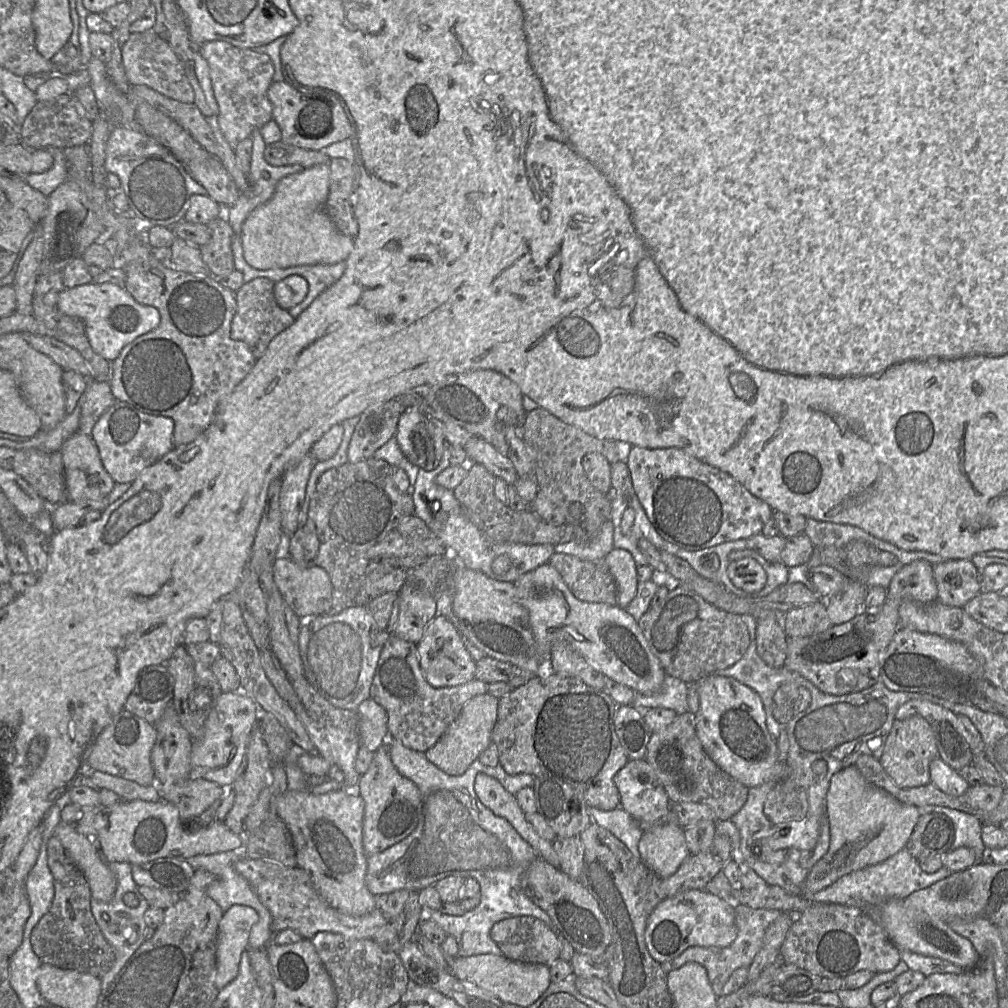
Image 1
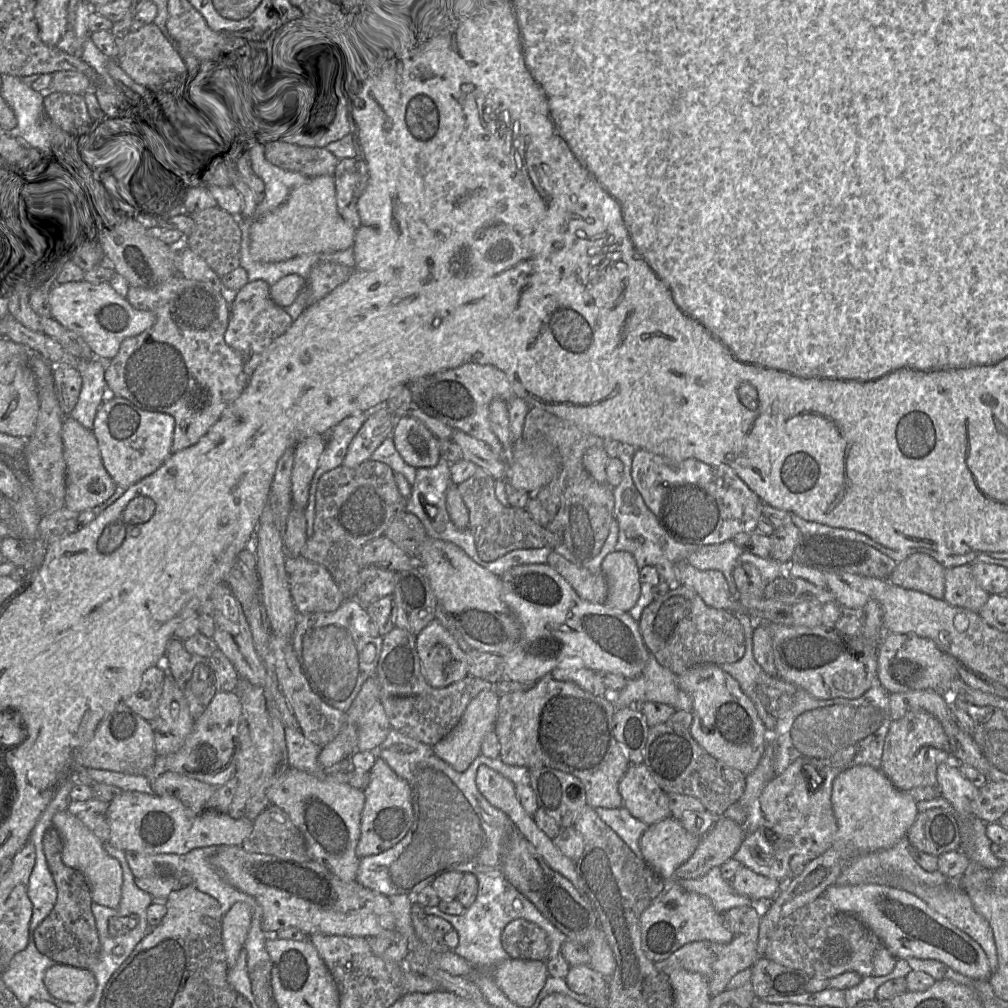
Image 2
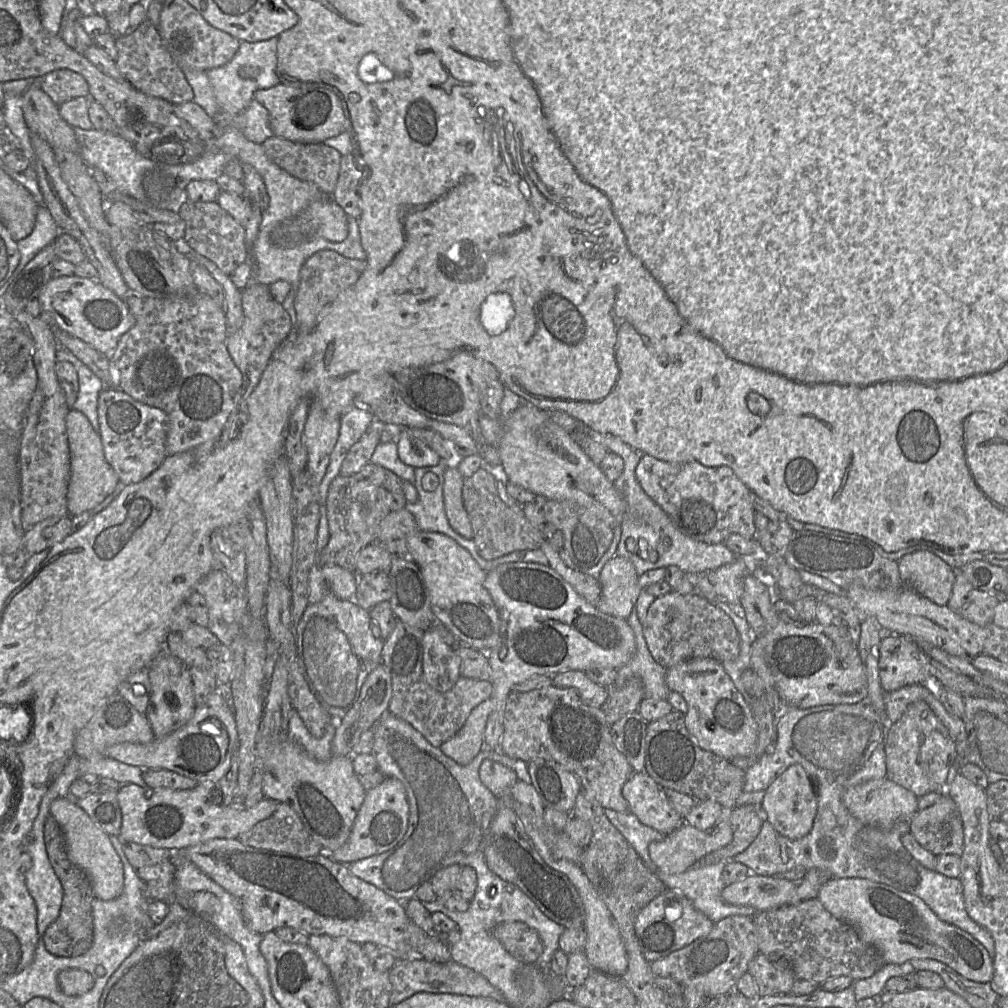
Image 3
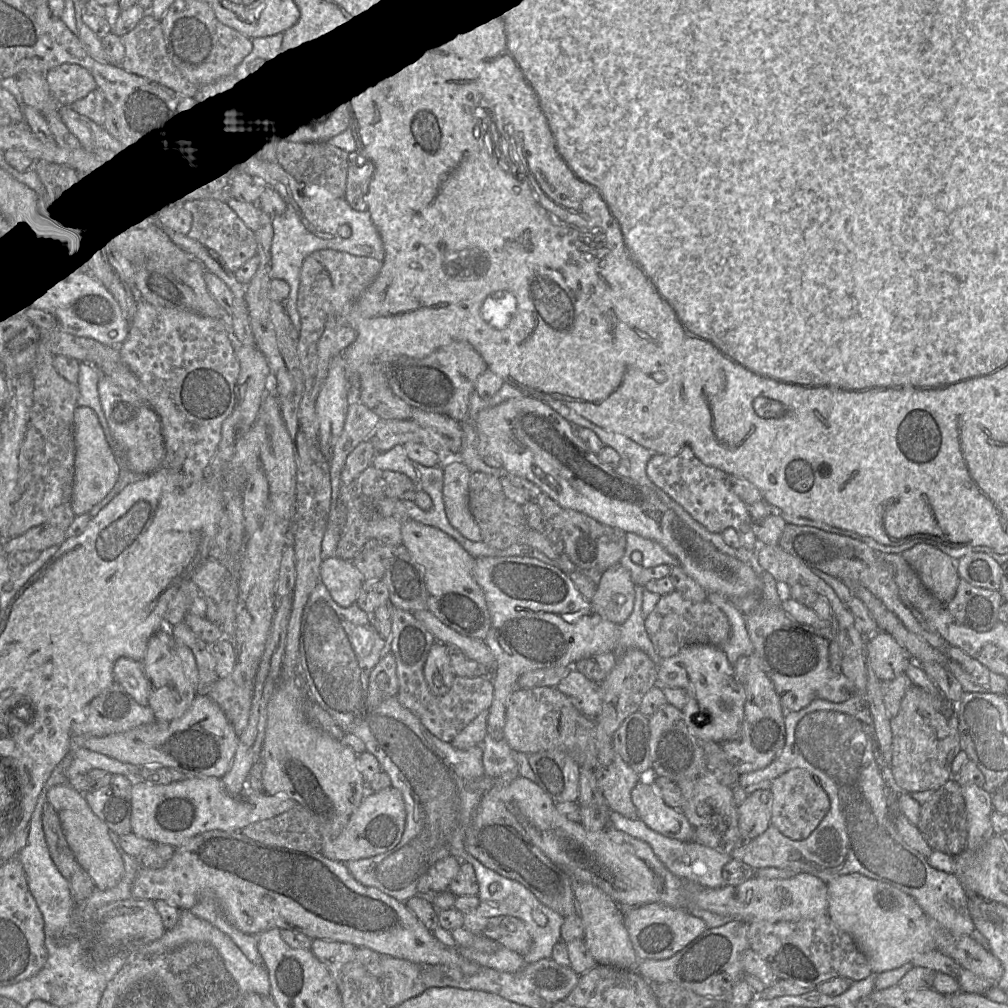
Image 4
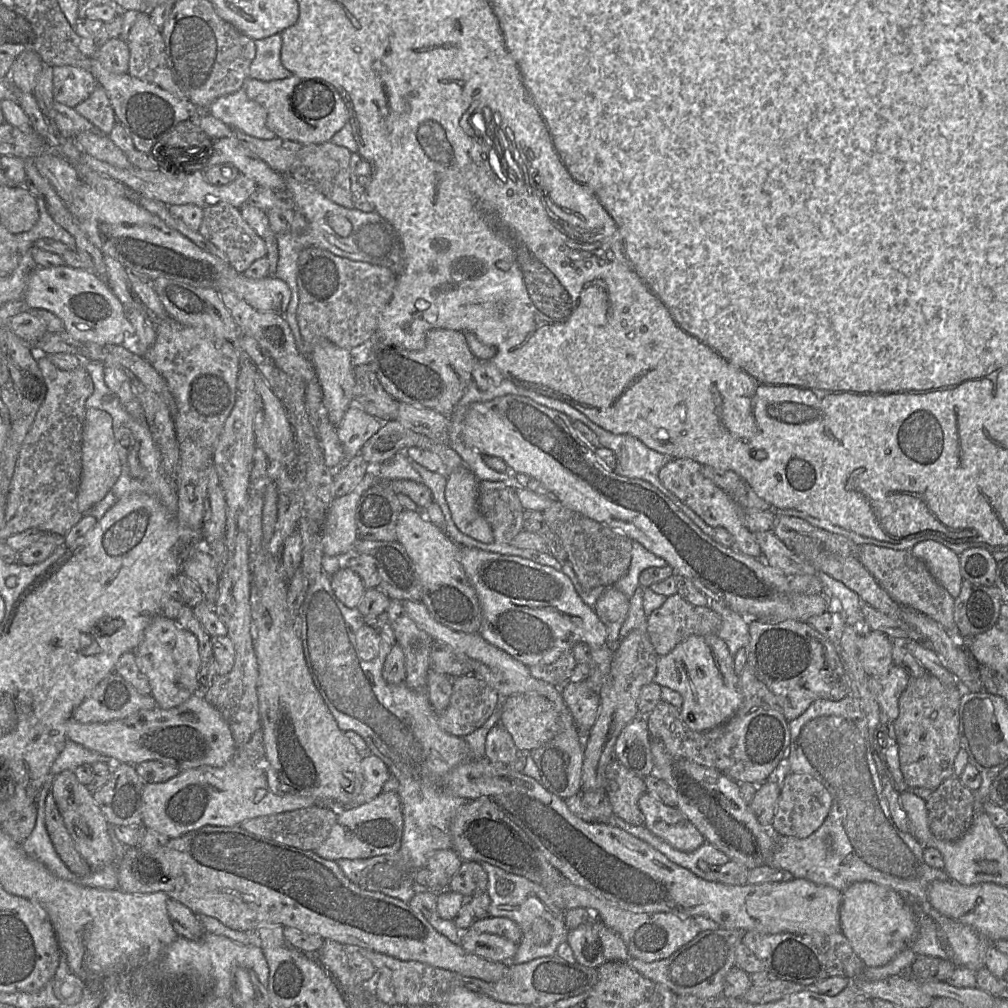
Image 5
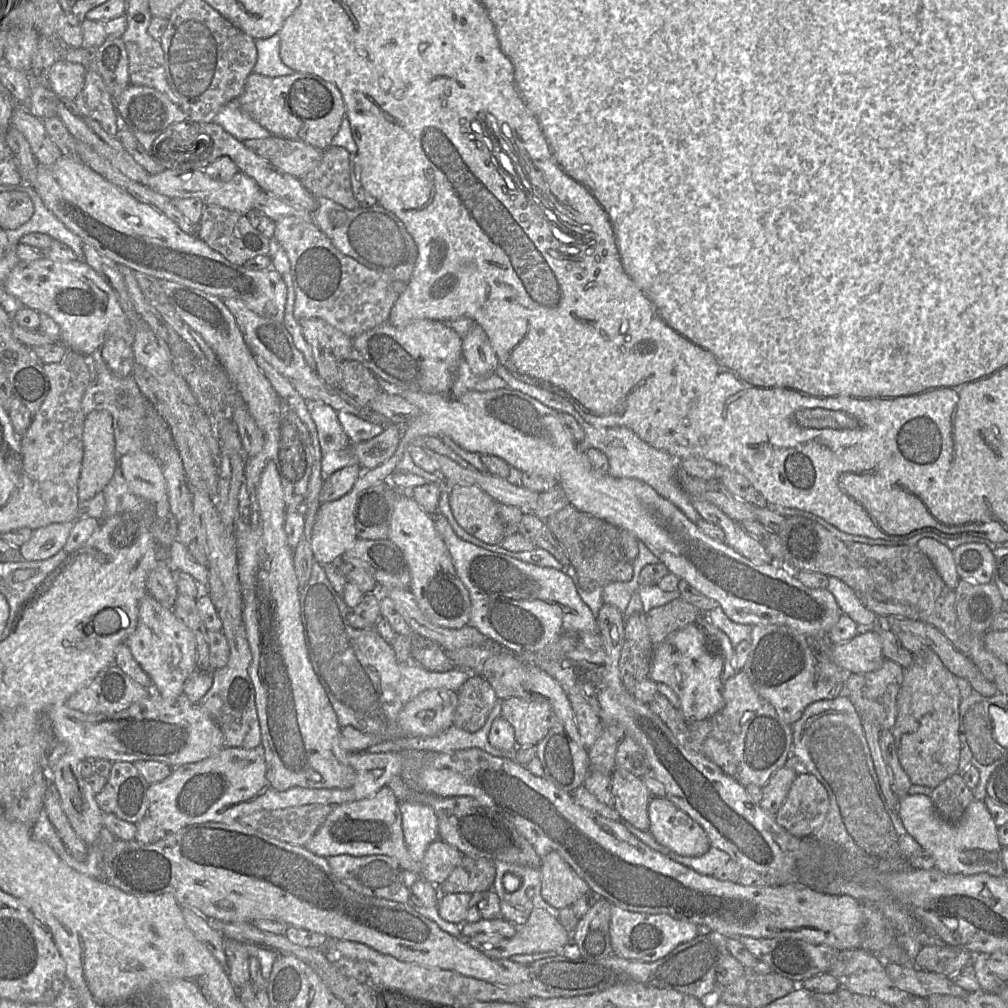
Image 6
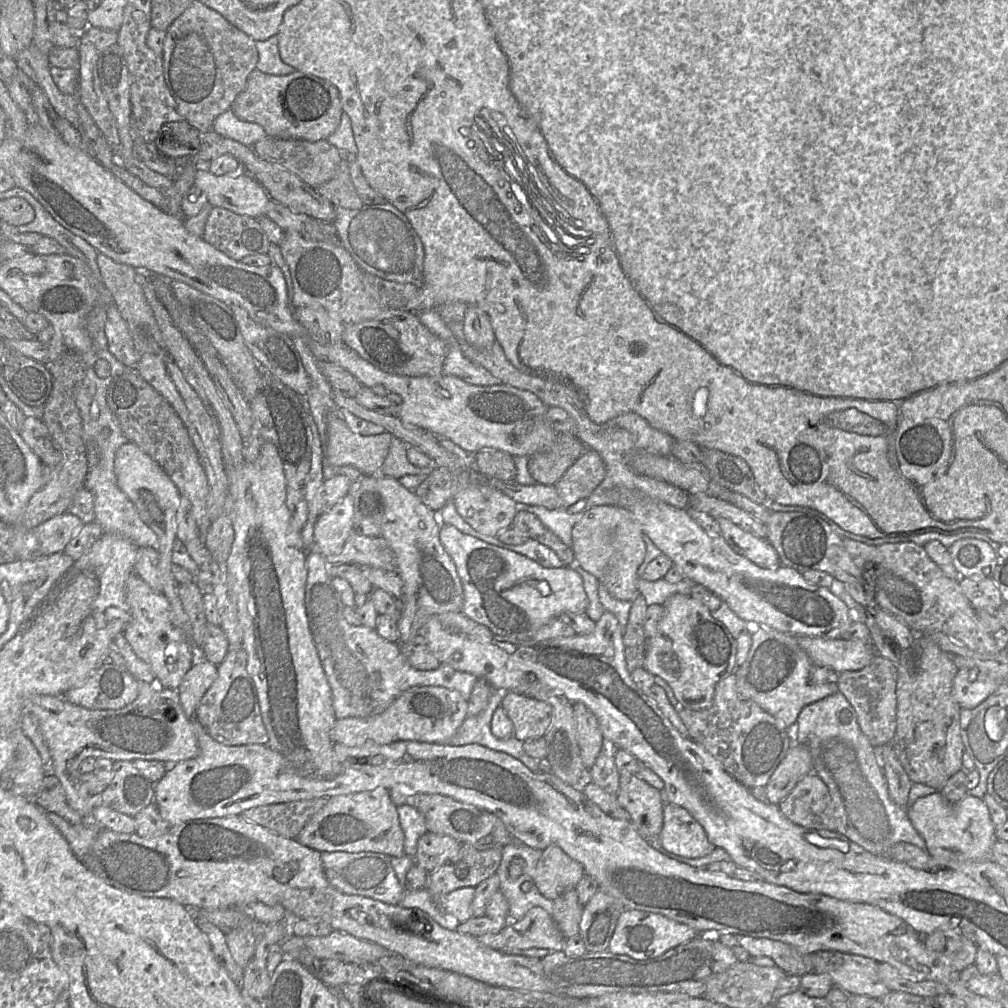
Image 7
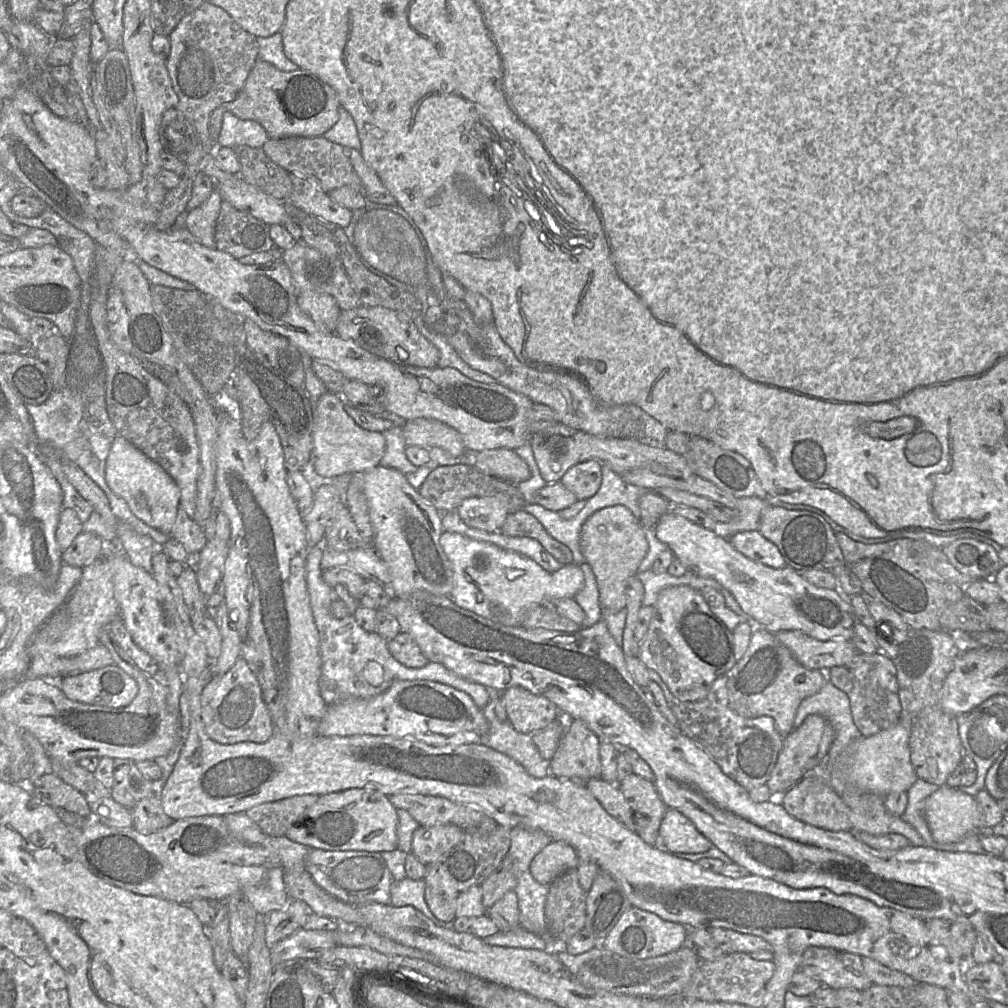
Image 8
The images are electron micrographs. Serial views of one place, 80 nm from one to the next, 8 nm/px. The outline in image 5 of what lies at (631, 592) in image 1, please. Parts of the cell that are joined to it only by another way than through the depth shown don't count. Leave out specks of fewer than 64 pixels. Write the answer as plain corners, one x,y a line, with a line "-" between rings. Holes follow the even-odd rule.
613,585
605,587
594,605
594,611
607,628
607,645
613,650
620,641
619,631
626,620
629,601

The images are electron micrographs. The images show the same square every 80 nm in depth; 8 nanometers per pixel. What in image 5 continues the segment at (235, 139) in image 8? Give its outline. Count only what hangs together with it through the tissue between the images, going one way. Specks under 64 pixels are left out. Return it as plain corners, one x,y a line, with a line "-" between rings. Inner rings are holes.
244,86
232,94
216,99
209,106
209,112
232,129
250,136
260,139
277,137
266,126
266,110
248,98

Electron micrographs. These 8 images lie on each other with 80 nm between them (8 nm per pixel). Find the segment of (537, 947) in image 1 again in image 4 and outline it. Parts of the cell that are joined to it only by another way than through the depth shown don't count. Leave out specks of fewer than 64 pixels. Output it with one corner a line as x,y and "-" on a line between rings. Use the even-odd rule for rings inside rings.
512,916
489,918
483,935
521,956
527,954
532,944
532,937
524,922

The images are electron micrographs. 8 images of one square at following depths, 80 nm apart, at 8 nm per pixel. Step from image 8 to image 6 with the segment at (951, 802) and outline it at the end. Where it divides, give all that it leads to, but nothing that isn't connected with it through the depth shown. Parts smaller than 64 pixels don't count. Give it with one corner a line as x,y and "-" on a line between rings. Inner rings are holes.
907,794
900,798
899,817
908,833
935,859
935,868
946,874
974,875
986,873
1002,876
1006,870
998,839
998,827
984,801
974,799
956,823
944,820
936,811
930,797

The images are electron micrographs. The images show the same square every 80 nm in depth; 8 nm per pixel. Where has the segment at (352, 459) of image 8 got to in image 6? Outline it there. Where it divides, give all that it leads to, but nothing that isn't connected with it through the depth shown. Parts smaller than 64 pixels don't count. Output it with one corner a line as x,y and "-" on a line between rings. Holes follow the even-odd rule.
389,423
379,435
351,446
358,464
363,470
370,470
390,459
399,444
399,427

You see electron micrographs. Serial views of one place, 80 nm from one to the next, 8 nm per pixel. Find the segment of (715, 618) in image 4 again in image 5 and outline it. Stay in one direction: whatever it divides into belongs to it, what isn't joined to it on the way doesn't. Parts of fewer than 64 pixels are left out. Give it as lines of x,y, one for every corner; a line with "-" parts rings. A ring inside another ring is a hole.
674,593
667,596
666,601
647,616
647,635
657,655
663,656
689,636
717,634
721,625
721,616
709,605
693,605
684,600
678,593

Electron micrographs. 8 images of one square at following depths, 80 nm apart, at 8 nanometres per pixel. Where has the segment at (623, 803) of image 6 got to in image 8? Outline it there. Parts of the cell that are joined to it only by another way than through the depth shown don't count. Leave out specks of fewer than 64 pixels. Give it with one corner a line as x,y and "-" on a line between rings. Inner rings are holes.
632,773
619,783
619,790
633,813
640,816
639,820
633,820
636,833
649,845
660,844
659,828
667,807
654,783

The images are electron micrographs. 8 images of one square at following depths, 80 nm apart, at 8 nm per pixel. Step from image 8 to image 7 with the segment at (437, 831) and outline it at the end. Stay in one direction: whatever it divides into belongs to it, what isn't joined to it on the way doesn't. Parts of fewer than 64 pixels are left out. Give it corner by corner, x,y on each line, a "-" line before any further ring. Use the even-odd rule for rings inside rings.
427,831
417,842
414,861
418,866
431,873
454,857
460,848
461,843
455,838

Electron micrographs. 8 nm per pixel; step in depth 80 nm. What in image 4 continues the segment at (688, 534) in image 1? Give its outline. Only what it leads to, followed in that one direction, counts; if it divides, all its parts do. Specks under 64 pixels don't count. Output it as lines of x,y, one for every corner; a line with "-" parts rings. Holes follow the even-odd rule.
689,448
675,456
667,456
662,454
653,455
647,463
646,473
650,481
666,493
671,499
677,502
690,516
700,523
711,533
721,534
726,528
733,528
740,539
740,544
746,552
756,551
759,543
752,529
752,519
745,504
727,484
727,473
724,471
703,464
694,456

